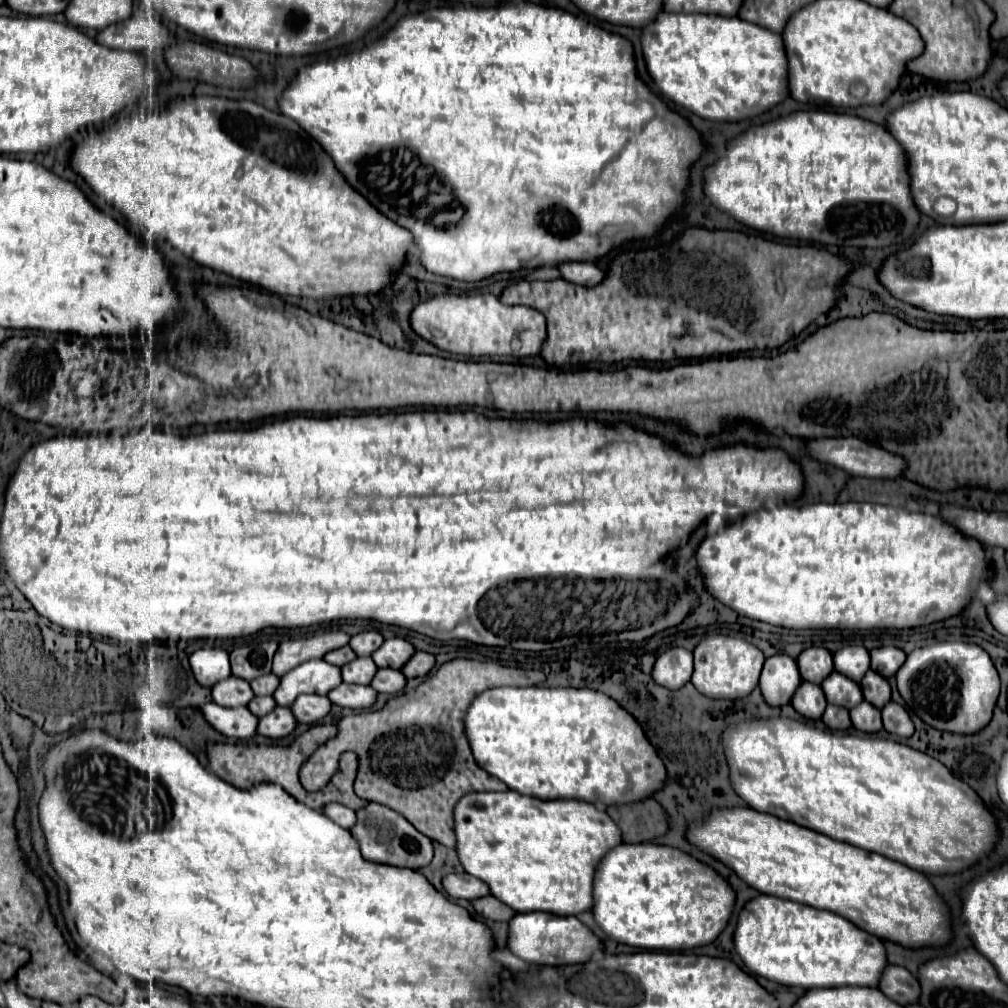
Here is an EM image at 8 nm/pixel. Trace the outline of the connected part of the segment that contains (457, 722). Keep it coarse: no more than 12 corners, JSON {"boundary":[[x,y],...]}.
{"boundary":[[451,660],[379,712],[345,716],[301,768],[325,788],[359,756],[355,794],[455,848],[467,792],[505,792],[465,714],[539,670]]}

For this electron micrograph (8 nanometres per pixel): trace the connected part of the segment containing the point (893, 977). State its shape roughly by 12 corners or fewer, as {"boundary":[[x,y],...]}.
{"boundary":[[887,966],[879,990],[901,1006],[919,1002],[919,980]]}

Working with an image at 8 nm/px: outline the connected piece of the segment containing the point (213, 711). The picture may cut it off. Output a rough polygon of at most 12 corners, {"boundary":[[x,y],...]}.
{"boundary":[[203,706],[207,722],[227,738],[249,740],[259,718],[245,706]]}

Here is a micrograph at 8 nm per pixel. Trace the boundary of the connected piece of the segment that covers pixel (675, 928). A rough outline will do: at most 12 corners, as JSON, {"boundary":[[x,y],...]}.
{"boundary":[[621,844],[593,914],[617,942],[691,950],[723,932],[731,884],[691,854]]}

